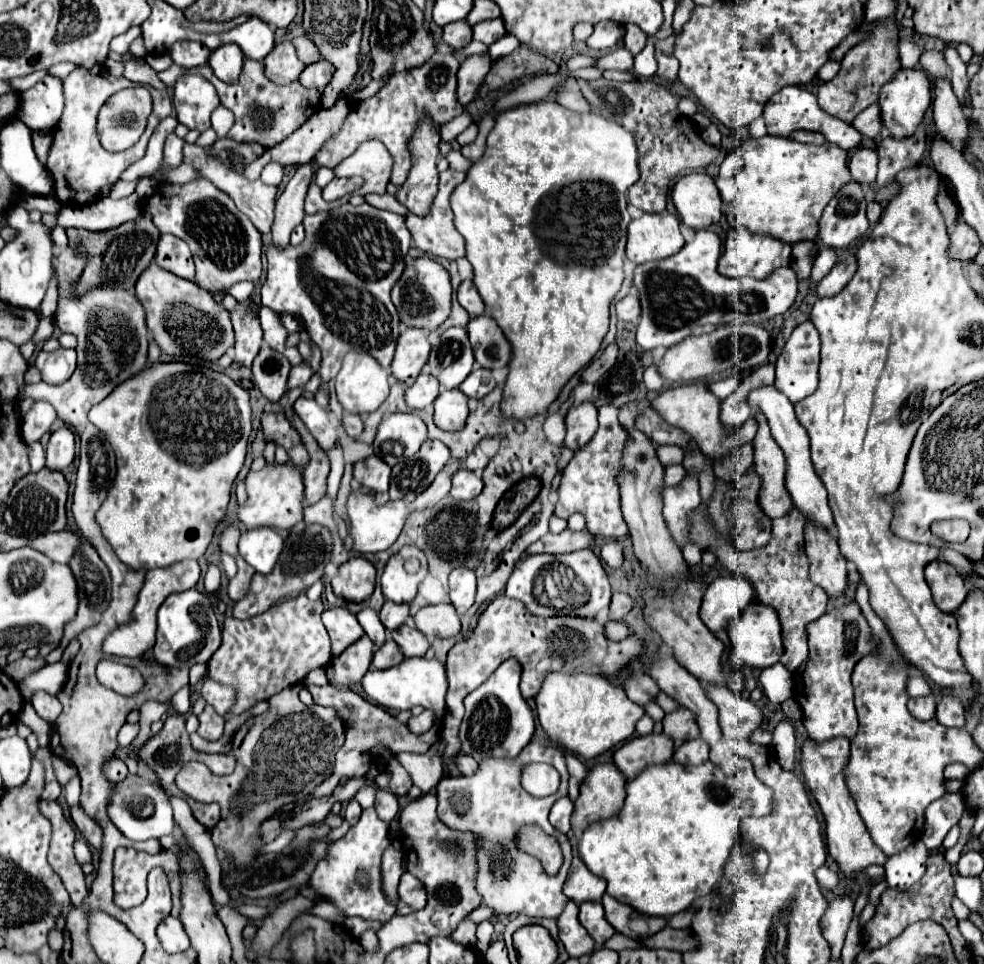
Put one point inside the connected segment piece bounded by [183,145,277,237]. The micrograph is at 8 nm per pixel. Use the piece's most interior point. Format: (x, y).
(257, 200)

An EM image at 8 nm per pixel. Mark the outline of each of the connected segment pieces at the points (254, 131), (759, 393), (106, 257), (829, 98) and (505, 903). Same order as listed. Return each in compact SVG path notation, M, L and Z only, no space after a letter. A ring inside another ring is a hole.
M245 59L239 83L233 83L233 85L219 81L213 75L209 65L199 67L199 69L184 69L173 64L169 69L159 72L159 77L163 83L173 87L179 77L187 74L203 75L207 81L211 81L215 85L221 103L235 113L235 125L231 127L227 137L233 141L239 141L239 143L253 141L253 143L263 145L265 149L271 149L271 147L279 145L285 137L289 137L295 129L299 129L321 107L321 91L319 89L301 87L299 81L289 83L289 85L275 85L265 77L263 63L251 61L251 59Z
M765 385L765 387L753 389L747 395L747 403L749 403L751 409L759 409L759 411L763 411L767 415L769 427L771 427L771 437L775 439L775 443L785 453L785 461L787 461L785 489L789 491L793 505L809 521L813 521L817 527L831 531L835 521L833 521L833 513L831 513L831 509L827 505L827 489L823 487L821 479L815 475L815 469L813 469L813 463L811 463L811 455L809 455L809 435L803 429L803 425L797 421L797 415L793 411L793 403L787 399L787 395L777 391L775 385Z
M143 211L141 217L137 217L133 223L119 225L109 231L85 231L85 229L67 229L69 247L83 245L87 249L87 265L83 273L79 275L75 283L75 293L83 295L85 291L91 291L95 287L113 287L113 289L127 289L131 291L135 287L135 281L139 279L141 271L145 271L155 257L155 249L159 243L159 229L153 225L151 215Z
M895 15L875 21L869 37L845 53L845 57L841 59L841 71L835 75L835 79L818 86L819 107L833 117L851 123L857 117L857 113L877 103L879 89L883 87L883 83L891 81L895 71L901 67L897 45L899 45L899 27L895 23Z
M531 741L515 759L495 759L489 757L479 763L479 769L471 777L443 777L437 783L437 799L439 799L439 819L451 827L451 829L461 829L461 831L475 831L481 839L481 847L477 853L479 861L479 875L477 875L477 891L483 895L485 905L495 909L495 915L501 913L523 913L529 917L557 917L565 903L567 897L563 893L563 883L571 865L571 845L567 835L555 831L549 823L549 809L551 805L567 795L567 781L569 773L565 757L561 749L555 749L553 745L543 745L537 741ZM527 763L549 763L555 769L563 769L563 781L561 787L555 795L535 799L531 797L523 787L521 787L521 767ZM535 823L543 827L549 835L555 835L563 849L563 865L555 877L549 877L539 859L533 855L527 855L523 851L515 849L515 831L521 825Z

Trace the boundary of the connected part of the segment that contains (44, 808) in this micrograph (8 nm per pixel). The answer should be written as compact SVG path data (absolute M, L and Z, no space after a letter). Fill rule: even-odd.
M41 799L39 811L51 821L51 827L53 827L47 861L49 861L51 869L61 877L65 889L69 891L71 903L77 907L83 901L83 897L87 895L87 887L85 887L85 875L81 871L81 865L75 861L75 855L73 855L75 831L69 825L69 821L65 819L63 809L57 801Z

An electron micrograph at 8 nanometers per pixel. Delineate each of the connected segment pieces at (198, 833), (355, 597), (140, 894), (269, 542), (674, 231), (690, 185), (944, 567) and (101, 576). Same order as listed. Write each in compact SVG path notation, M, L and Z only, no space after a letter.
M169 793L169 801L173 805L175 821L179 823L181 833L189 843L189 849L193 853L197 853L207 879L217 879L217 887L221 887L221 863L217 859L215 845L211 845L211 841L209 841L211 833L201 823L195 821L195 817L191 815L189 805L181 797Z
M353 557L339 567L339 573L331 579L331 587L345 601L365 601L375 589L375 567L363 557Z
M119 847L115 851L115 865L113 865L113 873L115 873L115 905L119 905L121 909L131 909L139 903L143 903L143 899L147 896L147 876L153 867L161 867L167 877L169 877L169 885L171 885L171 893L173 893L173 909L171 915L179 917L181 911L181 901L179 901L179 891L181 891L181 881L179 881L179 863L177 857L171 849L161 849L155 855L143 853L143 851L135 851L135 849L127 849L127 847Z
M271 527L247 529L241 533L239 539L241 557L257 573L269 573L275 567L281 549L283 549L283 537Z
M667 211L663 213L645 213L641 219L629 223L627 233L627 259L641 265L647 261L659 261L675 255L683 247L683 235L679 231L679 219Z
M707 173L683 175L671 193L683 223L691 229L707 229L721 219L721 195Z
M945 561L929 563L925 567L925 579L927 579L927 585L931 587L935 605L943 613L955 613L967 597L963 577L955 571L953 565Z
M81 543L69 561L69 567L79 583L79 611L75 621L67 623L65 627L65 641L71 641L83 629L97 625L111 601L111 577L107 565L99 559L91 543Z

